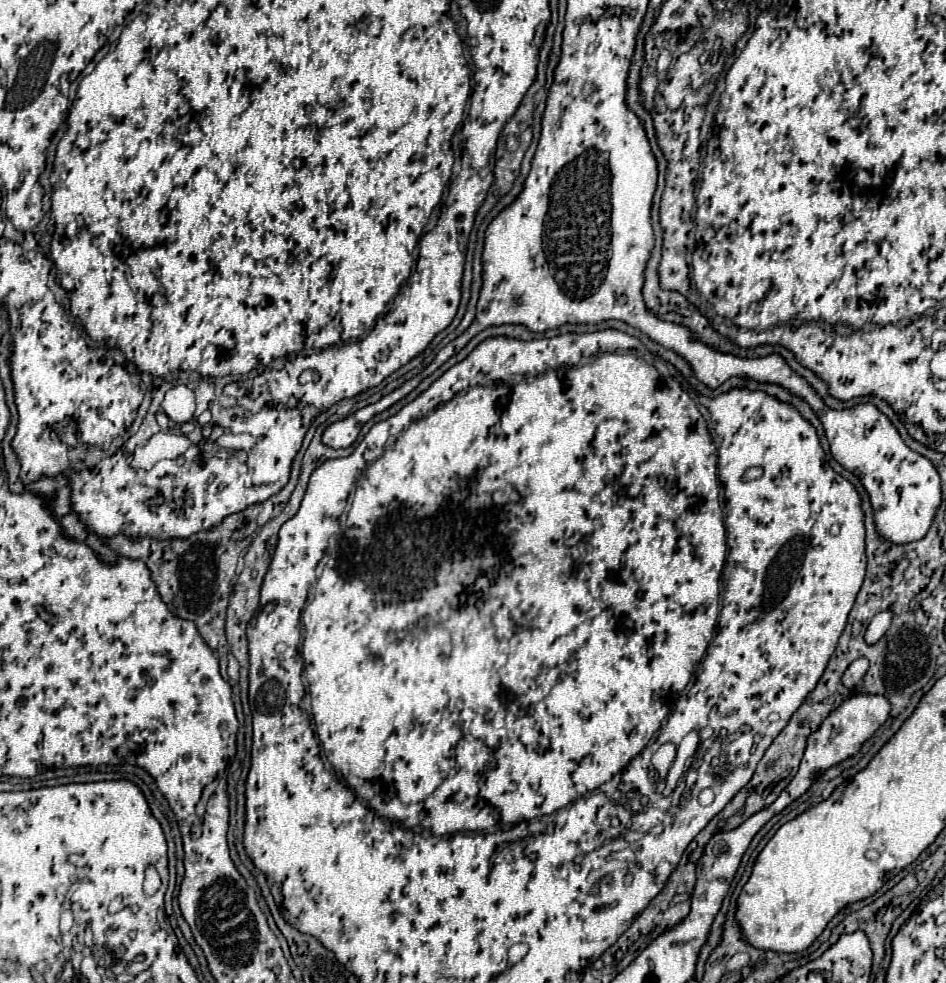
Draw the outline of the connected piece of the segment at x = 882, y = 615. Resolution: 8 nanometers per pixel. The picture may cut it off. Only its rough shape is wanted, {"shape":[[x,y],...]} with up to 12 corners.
{"shape":[[891,610],[879,612],[865,632],[871,646],[891,626]]}

